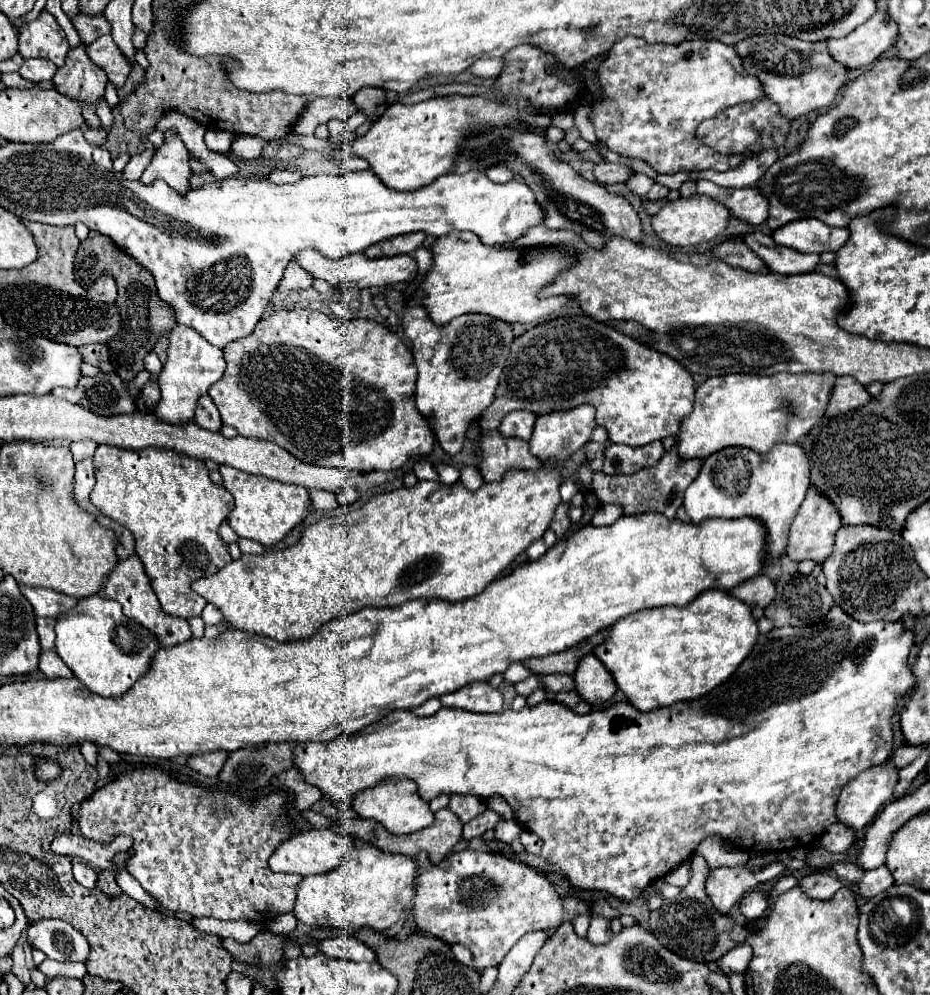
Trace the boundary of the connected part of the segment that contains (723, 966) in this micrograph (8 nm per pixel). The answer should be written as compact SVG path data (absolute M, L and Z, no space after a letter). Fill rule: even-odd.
M739 943L737 947L733 947L733 951L725 953L719 961L717 967L721 973L745 973L749 961L751 961L751 947L749 943Z

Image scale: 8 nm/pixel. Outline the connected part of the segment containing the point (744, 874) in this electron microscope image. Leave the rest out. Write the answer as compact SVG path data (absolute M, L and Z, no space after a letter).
M779 861L767 865L765 869L751 871L749 865L743 867L717 867L711 869L705 889L709 899L713 901L713 907L721 915L729 915L731 907L743 897L743 893L751 891L755 885L771 881L779 877L787 867Z

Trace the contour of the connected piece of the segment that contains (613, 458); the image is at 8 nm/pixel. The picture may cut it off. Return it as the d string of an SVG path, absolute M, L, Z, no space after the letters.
M661 441L649 443L645 447L629 445L609 445L605 451L605 475L633 475L639 469L655 467L663 457L665 449Z

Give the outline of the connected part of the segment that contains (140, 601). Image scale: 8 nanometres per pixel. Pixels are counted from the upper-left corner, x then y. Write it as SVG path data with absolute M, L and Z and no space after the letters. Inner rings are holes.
M131 555L127 559L119 559L117 565L111 569L111 573L107 575L107 581L105 581L105 595L117 603L121 603L123 607L123 613L141 623L143 627L147 627L149 631L153 631L161 645L163 647L173 647L173 645L179 645L187 639L191 639L191 629L189 629L189 623L187 619L177 619L173 615L167 615L163 609L161 609L161 603L157 601L157 597L153 595L153 589L149 585L149 579L145 577L145 571L143 571L143 565L141 561Z

